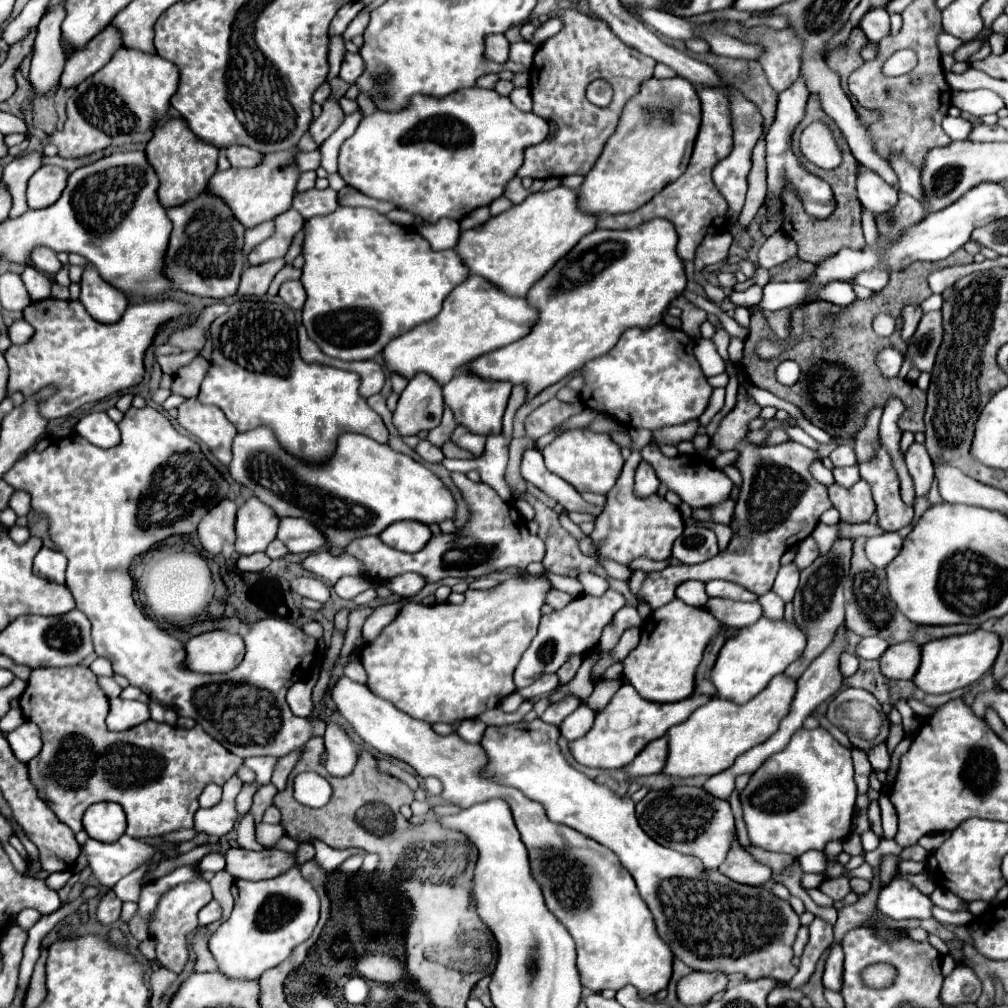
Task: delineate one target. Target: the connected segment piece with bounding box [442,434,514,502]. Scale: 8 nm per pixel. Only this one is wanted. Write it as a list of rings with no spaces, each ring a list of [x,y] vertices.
[[[502,434],[500,436],[488,436],[482,456],[470,458],[470,460],[450,460],[450,458],[446,458],[442,464],[450,472],[458,470],[458,472],[466,474],[470,470],[476,470],[480,474],[482,482],[490,484],[502,496],[504,502],[514,500],[510,488],[504,482],[504,472],[506,472],[506,464],[508,464],[508,440]]]

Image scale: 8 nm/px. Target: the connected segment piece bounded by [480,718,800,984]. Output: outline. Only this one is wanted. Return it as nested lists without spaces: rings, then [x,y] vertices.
[[[536,718],[532,722],[510,724],[510,726],[488,726],[484,732],[484,738],[480,742],[480,746],[486,750],[486,754],[490,758],[484,772],[494,782],[514,786],[514,788],[522,790],[530,800],[540,802],[552,822],[566,824],[566,826],[586,834],[588,838],[600,842],[602,846],[610,848],[620,858],[622,866],[636,880],[638,892],[640,892],[642,900],[646,900],[646,904],[654,916],[656,930],[662,936],[662,940],[670,946],[674,956],[680,958],[684,964],[688,964],[692,970],[724,972],[724,974],[740,972],[746,978],[770,976],[778,982],[788,984],[792,980],[792,976],[798,972],[798,968],[792,966],[792,944],[794,944],[796,932],[800,928],[800,918],[792,910],[792,906],[762,886],[750,888],[746,884],[736,884],[734,880],[728,880],[728,876],[724,876],[722,872],[704,868],[704,864],[700,864],[700,860],[656,844],[638,826],[638,820],[634,816],[634,802],[622,800],[606,786],[596,784],[586,774],[574,770],[560,754],[558,736],[560,736],[558,726],[546,724],[540,718]]]

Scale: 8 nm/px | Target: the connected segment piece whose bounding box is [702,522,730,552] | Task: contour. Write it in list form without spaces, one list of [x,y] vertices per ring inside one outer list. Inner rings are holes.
[[[702,524],[702,526],[708,526],[710,530],[714,530],[716,532],[716,536],[718,536],[718,542],[720,542],[720,552],[724,552],[726,548],[728,548],[728,544],[730,544],[730,526],[724,526],[724,524]]]

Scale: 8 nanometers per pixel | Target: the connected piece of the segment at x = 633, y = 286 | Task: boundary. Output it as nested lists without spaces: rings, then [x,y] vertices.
[[[668,220],[644,222],[632,230],[594,230],[586,234],[564,258],[560,258],[544,278],[534,284],[526,300],[538,310],[538,320],[530,334],[510,346],[484,354],[466,364],[466,370],[478,378],[520,384],[526,390],[526,402],[538,396],[544,388],[566,378],[586,362],[610,352],[626,328],[648,328],[662,320],[662,312],[672,298],[680,296],[686,288],[686,274],[682,260],[676,254],[676,230]]]

